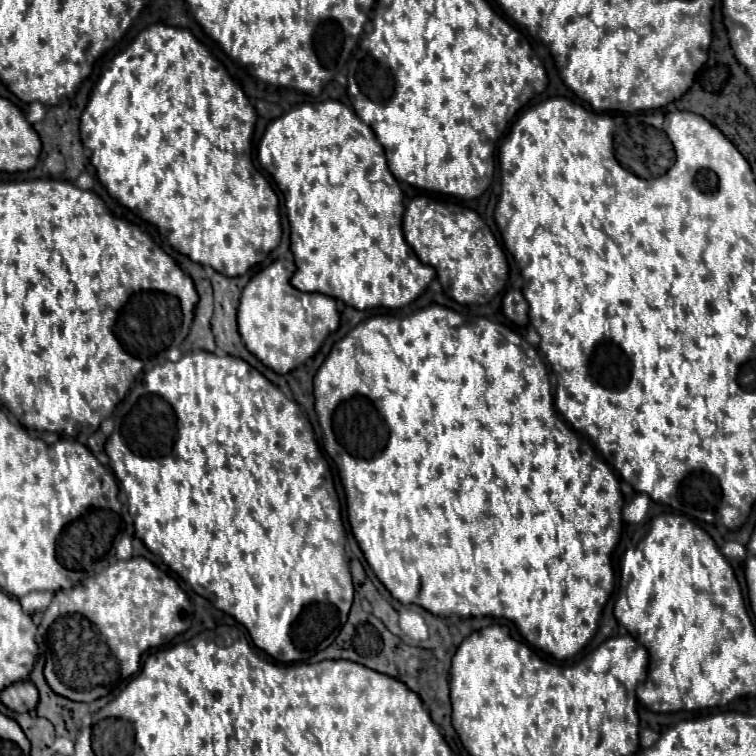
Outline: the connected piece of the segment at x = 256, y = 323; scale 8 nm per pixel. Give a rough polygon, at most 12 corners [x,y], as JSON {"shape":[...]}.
{"shape":[[275,261],[243,289],[245,347],[285,375],[339,327],[333,297]]}

